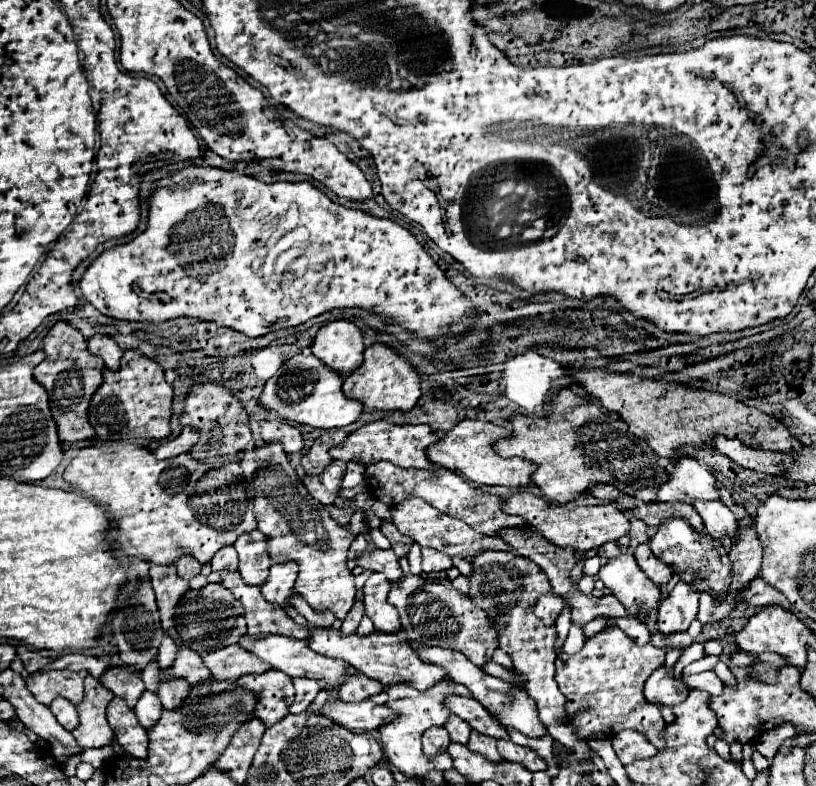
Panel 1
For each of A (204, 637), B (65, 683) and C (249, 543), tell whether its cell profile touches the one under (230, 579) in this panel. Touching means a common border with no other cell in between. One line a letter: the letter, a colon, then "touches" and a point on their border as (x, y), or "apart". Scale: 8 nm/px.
A: touches (243, 614)
B: apart
C: touches (244, 581)

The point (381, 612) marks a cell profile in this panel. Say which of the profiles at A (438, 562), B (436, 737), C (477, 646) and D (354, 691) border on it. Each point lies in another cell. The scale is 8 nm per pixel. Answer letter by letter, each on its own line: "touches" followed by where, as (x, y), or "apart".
A: apart
B: apart
C: touches (394, 607)
D: apart

